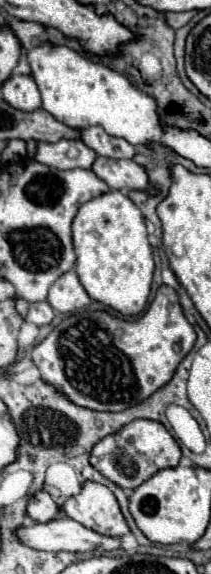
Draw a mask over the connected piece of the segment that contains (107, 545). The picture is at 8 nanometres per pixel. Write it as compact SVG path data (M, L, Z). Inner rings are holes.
M59 517L47 523L37 523L19 529L21 543L41 549L41 551L115 551L121 547L119 537L107 537L85 525L73 521L71 517Z

